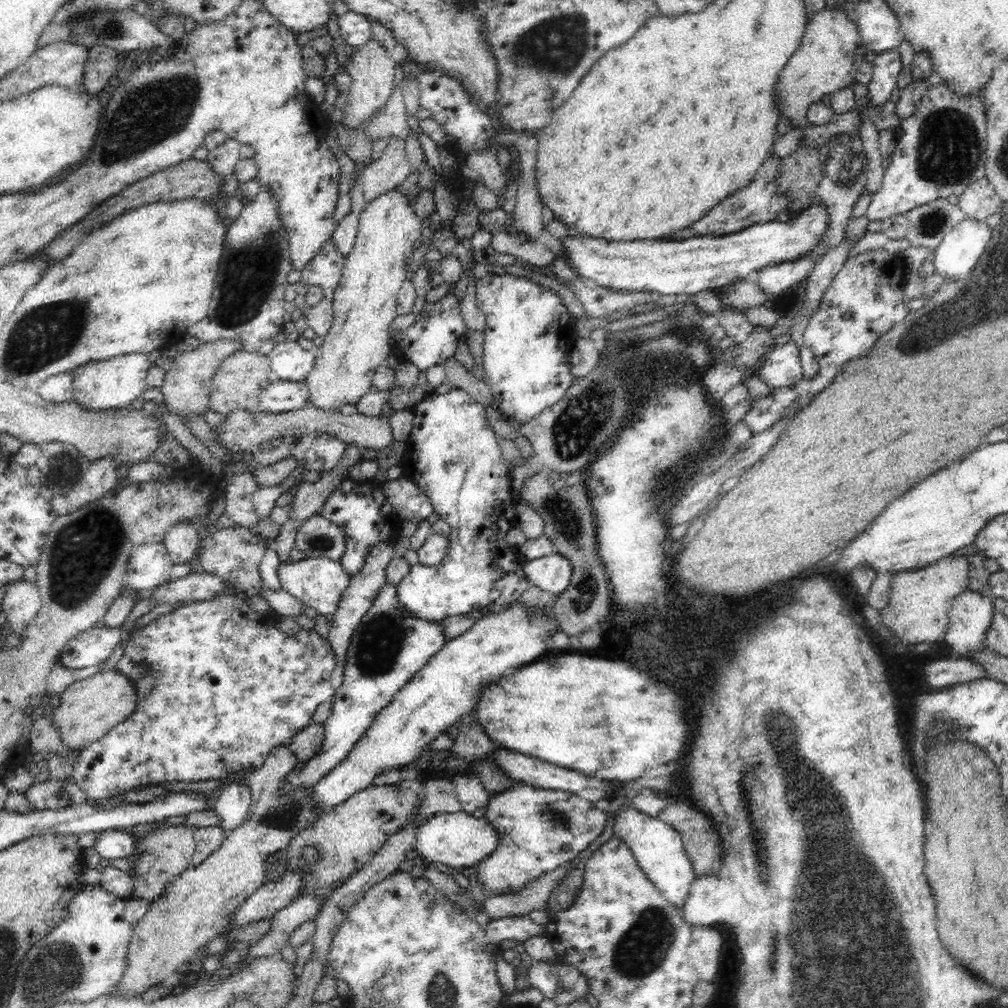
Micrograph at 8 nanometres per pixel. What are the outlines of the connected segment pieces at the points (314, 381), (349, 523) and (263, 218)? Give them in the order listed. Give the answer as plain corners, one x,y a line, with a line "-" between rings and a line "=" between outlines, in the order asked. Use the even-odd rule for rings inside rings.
400,187
386,195
380,195
359,214
358,233
354,249
345,258
341,281
333,296
334,319
331,329
323,336
323,344
314,349
315,361
305,378
308,386
309,404
322,410
340,413
348,411
350,404
356,404
364,394
370,392
372,374
384,365
391,354
390,324
397,318
396,300
400,287
406,279
404,252
413,250
421,236
422,220
414,213
416,200
408,203
408,197
400,193
=
350,477
340,482
340,486
330,493
322,507
323,517
341,526
344,531
346,550
340,563
350,578
362,568
369,548
397,536
404,520
404,517
393,509
383,493
383,487
376,488
372,482
355,481
=
261,187
258,195
246,203
242,213
232,221
226,232
224,250
220,268
215,280
215,289
206,319
189,326
186,330
191,336
196,336
200,342
216,342
217,340
238,339
242,343
240,351
258,352
265,340
274,338
283,330
283,317
286,299
284,291
288,283
288,274
293,266
290,258
290,246
287,240
286,227
280,219
279,205
270,188

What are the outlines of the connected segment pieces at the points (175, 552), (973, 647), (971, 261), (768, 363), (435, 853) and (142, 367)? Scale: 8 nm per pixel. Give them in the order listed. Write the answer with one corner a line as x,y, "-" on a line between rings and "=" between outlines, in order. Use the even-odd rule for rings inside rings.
184,521
170,525
163,538
163,545
176,565
190,562
199,549
200,537
194,523
=
972,589
954,598
949,610
949,625
942,637
952,649
953,657
970,658
986,651
984,637
995,611
993,598
=
965,218
946,234
940,247
932,254
935,272
949,280
970,274
990,240
991,229
986,221
=
788,341
774,346
756,372
770,388
790,388
803,380
799,343
=
464,811
442,813
428,817
418,826
415,836
415,850
422,854
424,860
431,866
435,862
446,864
451,868
472,868
488,858
500,842
500,833
494,825
487,823
484,818
476,818
=
144,353
124,354
108,360
82,364
72,371
72,400
88,410
130,408
130,404
146,390
146,376
152,364

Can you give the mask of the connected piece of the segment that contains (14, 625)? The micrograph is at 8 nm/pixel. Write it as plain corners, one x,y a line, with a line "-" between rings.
18,580
7,587
1,601
1,612
5,615
14,636
22,638
30,621
41,607
41,594
36,583

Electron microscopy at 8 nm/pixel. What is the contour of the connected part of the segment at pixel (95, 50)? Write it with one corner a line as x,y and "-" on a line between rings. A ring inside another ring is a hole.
102,45
90,47
89,49
82,84
86,93
94,97
106,86
106,82
116,72
118,62
116,57
119,52
116,49

